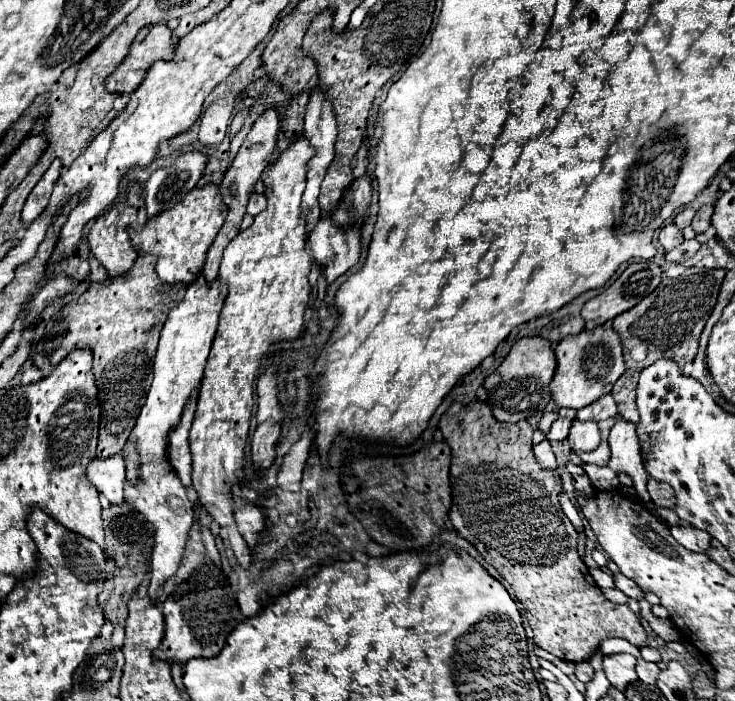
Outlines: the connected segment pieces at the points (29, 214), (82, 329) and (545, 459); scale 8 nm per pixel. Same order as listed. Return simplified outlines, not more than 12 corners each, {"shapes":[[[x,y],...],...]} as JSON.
{"shapes":[[[54,159],[22,209],[22,221],[32,223],[48,205],[60,177]],[[140,255],[64,305],[32,363],[90,349],[96,457],[120,453],[146,401],[166,315],[186,293]],[[548,439],[534,445],[534,455],[544,471],[556,473],[556,457]]]}

